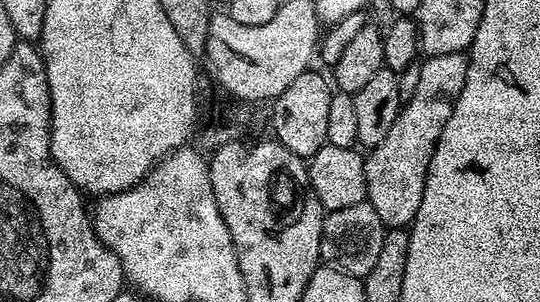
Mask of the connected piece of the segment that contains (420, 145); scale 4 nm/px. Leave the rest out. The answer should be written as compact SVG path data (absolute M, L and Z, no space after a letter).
M464 53L428 57L420 66L418 88L408 101L401 104L400 113L394 119L386 139L367 150L364 159L368 184L367 202L373 205L388 229L411 226L414 215L418 215L434 147L442 135L442 127L446 127L446 119L450 119L454 111L462 83L466 83L467 70L468 58Z

